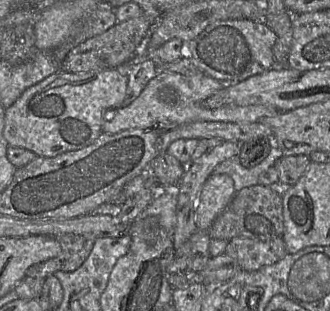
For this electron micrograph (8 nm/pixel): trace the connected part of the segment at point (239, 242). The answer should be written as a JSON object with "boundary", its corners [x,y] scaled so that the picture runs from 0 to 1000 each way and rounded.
{"boundary":[[[715,762],[691,778],[679,810],[706,830],[736,871],[776,871],[824,852],[870,814],[855,762],[815,775]]]}

